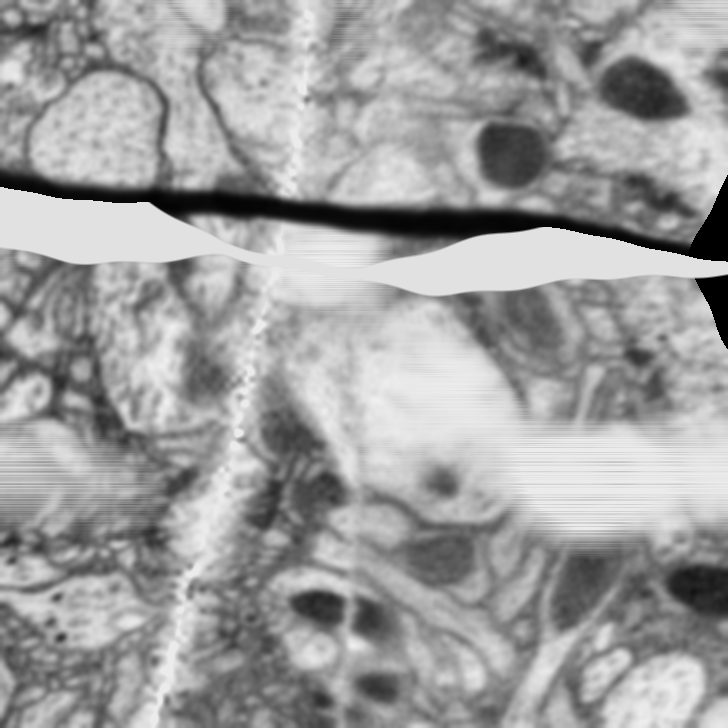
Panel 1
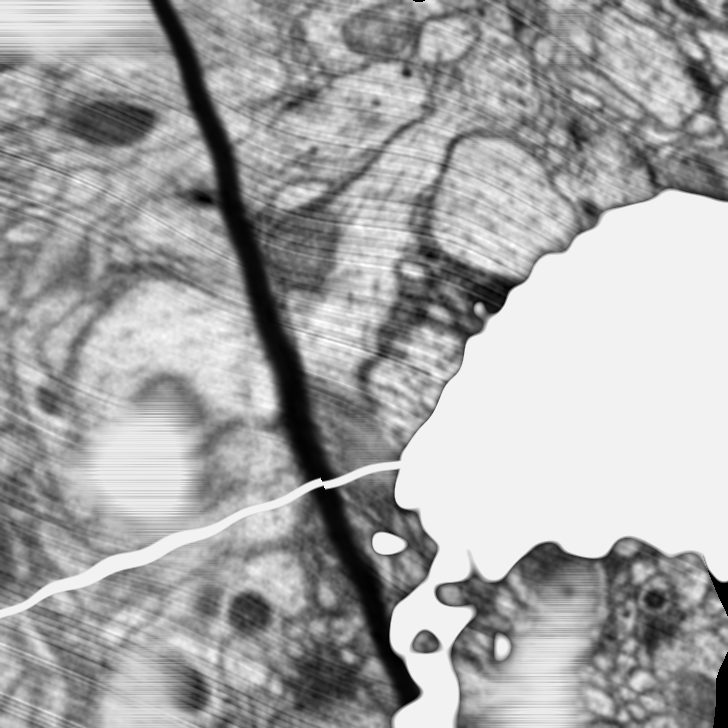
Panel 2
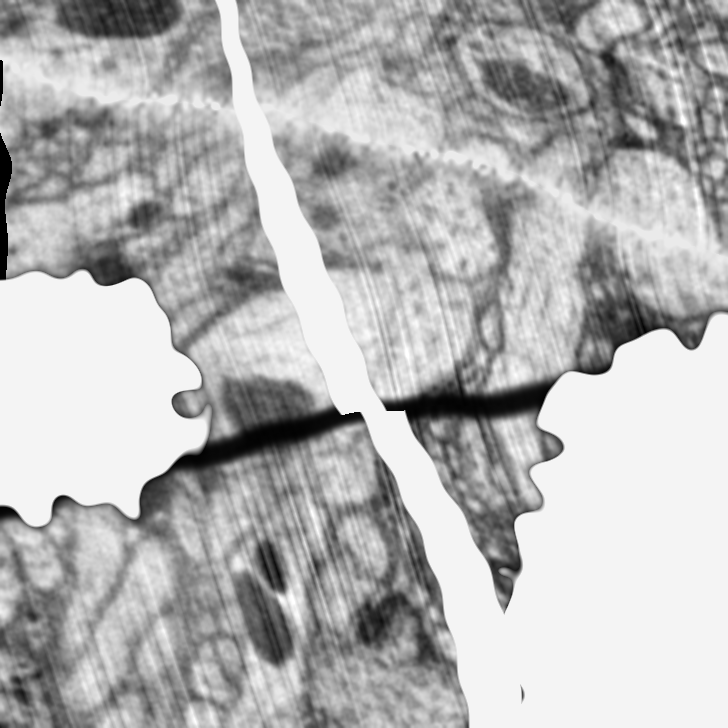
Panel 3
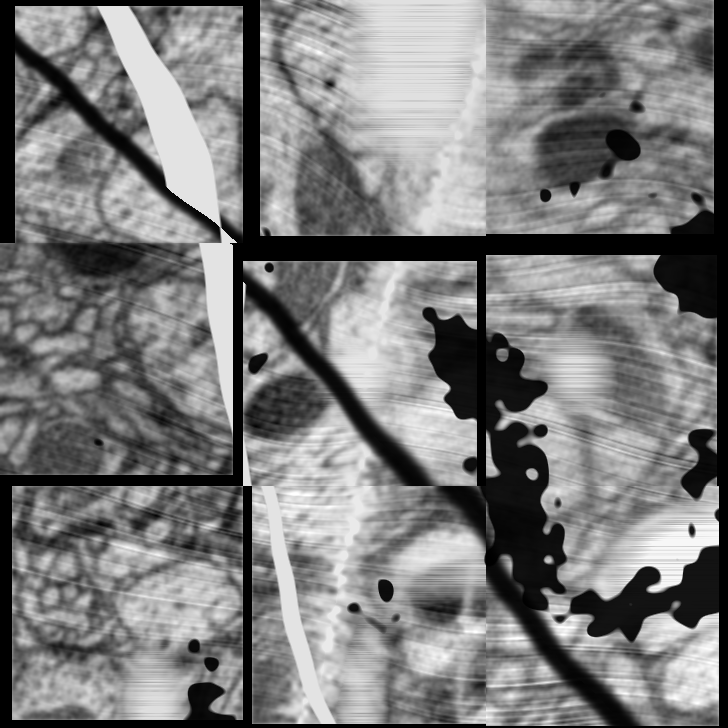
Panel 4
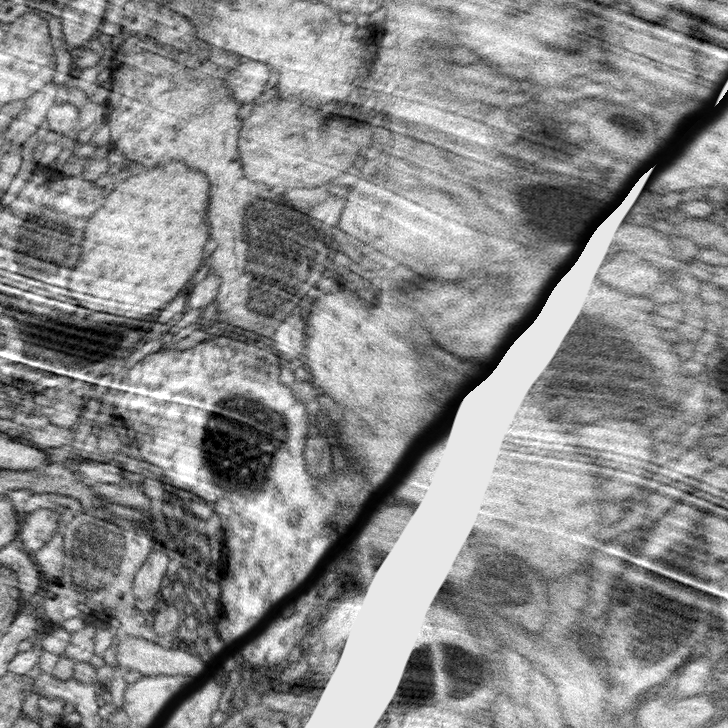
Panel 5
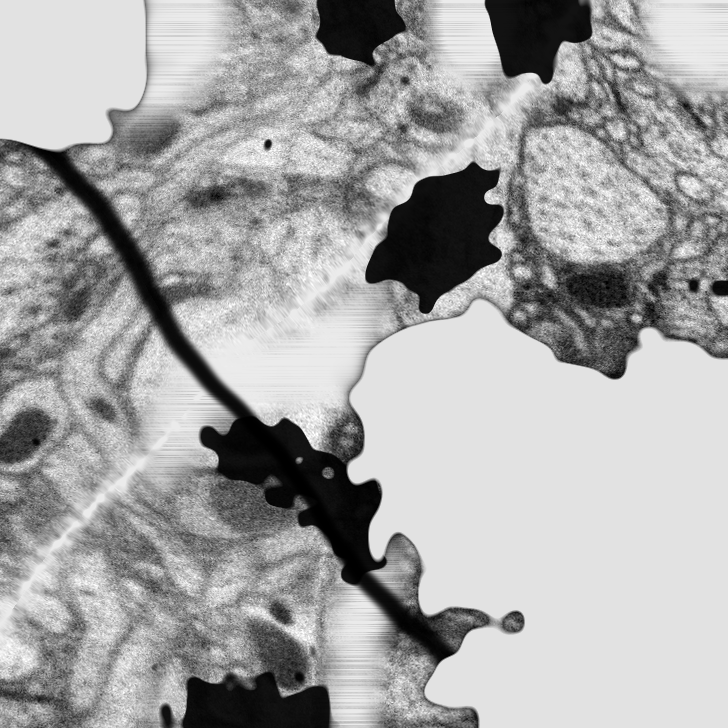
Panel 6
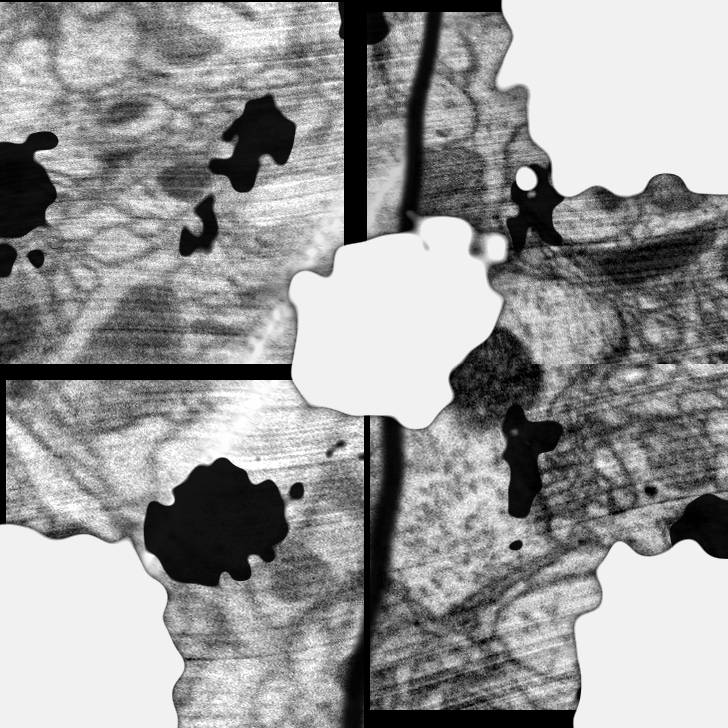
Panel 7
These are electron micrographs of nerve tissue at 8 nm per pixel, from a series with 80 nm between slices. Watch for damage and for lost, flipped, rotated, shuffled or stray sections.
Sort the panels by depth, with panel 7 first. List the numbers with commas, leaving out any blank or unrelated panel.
7, 5, 4, 1, 2, 6, 3

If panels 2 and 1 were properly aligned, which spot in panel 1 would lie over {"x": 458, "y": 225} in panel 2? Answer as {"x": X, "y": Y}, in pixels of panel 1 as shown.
{"x": 125, "y": 176}

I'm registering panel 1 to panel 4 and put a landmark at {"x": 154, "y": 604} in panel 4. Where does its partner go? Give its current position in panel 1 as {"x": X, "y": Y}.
{"x": 55, "y": 613}

